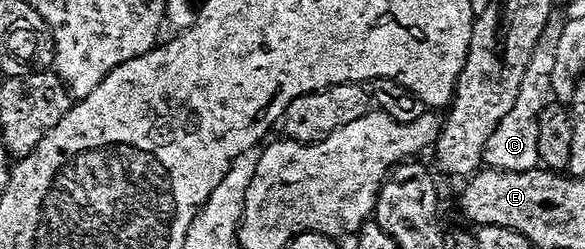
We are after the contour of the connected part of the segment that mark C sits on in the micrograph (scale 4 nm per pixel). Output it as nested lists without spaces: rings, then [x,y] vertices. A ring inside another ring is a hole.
[[[549,22],[541,31],[536,46],[529,56],[525,67],[523,81],[516,94],[512,109],[504,114],[496,124],[496,129],[485,142],[483,163],[489,168],[504,169],[506,172],[523,172],[539,165],[539,115],[549,103],[551,97],[551,72],[556,60],[556,45],[559,42],[563,23]]]

